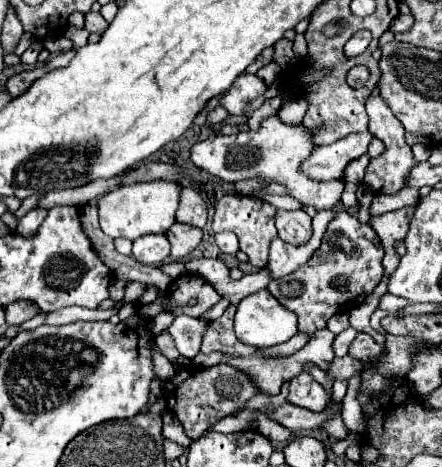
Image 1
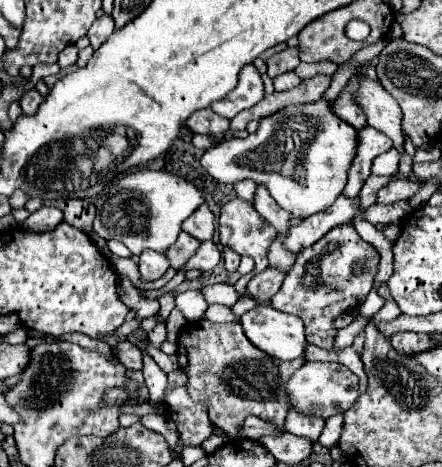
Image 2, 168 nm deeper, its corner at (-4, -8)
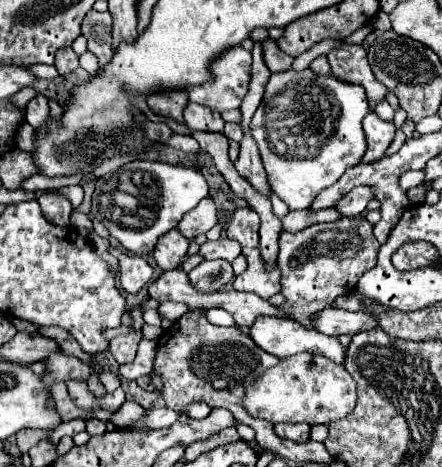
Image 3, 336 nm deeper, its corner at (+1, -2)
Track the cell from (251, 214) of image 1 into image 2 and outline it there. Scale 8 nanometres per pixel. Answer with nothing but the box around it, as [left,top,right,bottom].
[218,198,278,296]

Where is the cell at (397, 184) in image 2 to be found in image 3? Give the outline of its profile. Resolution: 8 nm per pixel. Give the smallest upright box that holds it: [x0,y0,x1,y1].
[333,186,373,216]

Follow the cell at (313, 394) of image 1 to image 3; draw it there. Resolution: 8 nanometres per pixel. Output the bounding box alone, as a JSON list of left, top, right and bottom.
[273,424,311,444]

